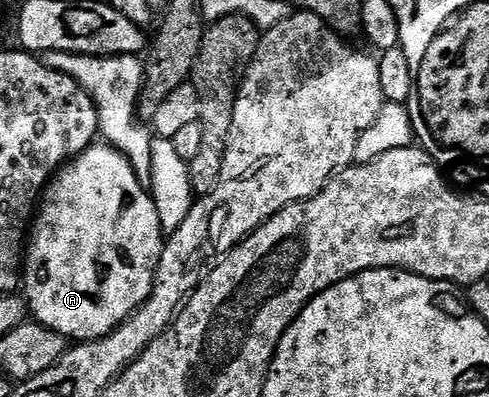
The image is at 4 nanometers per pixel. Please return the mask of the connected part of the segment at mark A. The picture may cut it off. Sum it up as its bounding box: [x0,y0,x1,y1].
[21,143,165,343]

